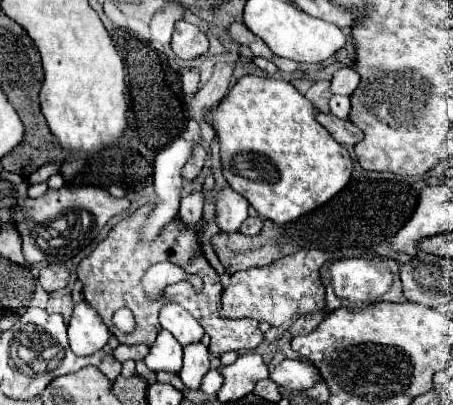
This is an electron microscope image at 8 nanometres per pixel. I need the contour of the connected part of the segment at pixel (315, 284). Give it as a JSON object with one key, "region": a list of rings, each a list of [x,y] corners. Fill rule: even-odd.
{"region":[[[301,249],[293,255],[287,255],[285,259],[279,259],[273,265],[267,267],[255,267],[249,271],[239,271],[231,275],[231,285],[223,291],[221,303],[219,303],[219,315],[225,319],[255,319],[255,321],[269,321],[273,327],[279,327],[293,319],[293,315],[307,315],[313,313],[313,305],[317,309],[325,307],[325,287],[321,283],[319,269],[327,261],[327,253],[319,249]]]}

